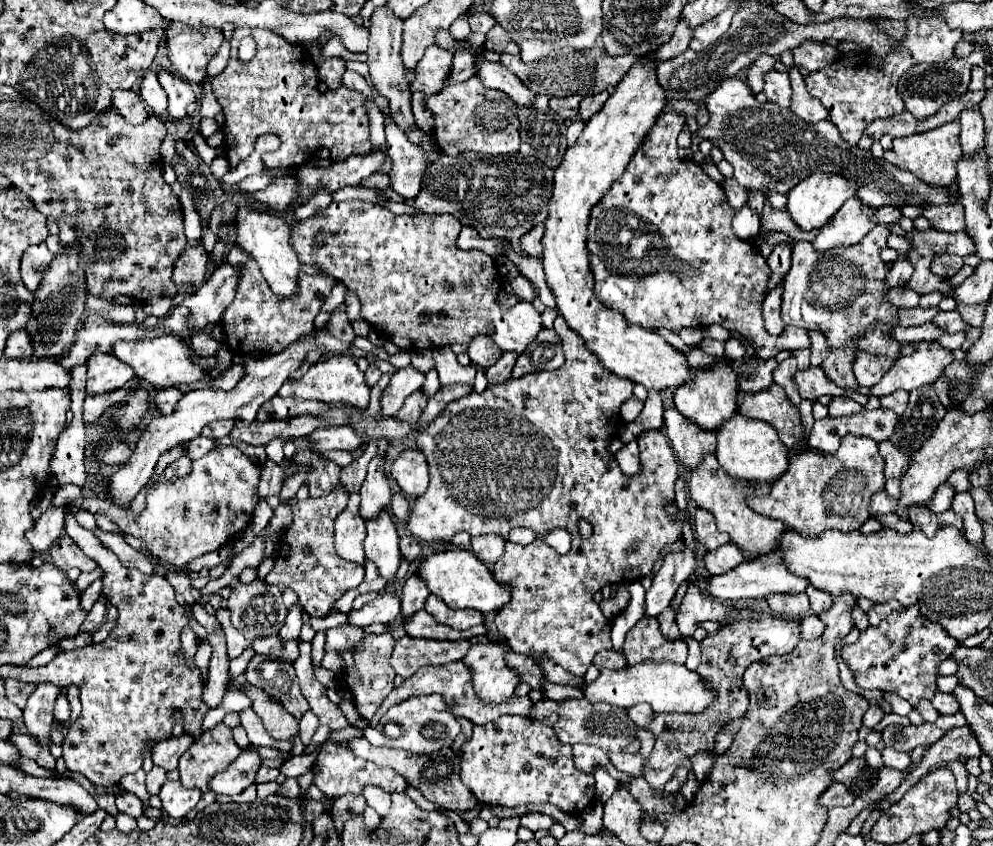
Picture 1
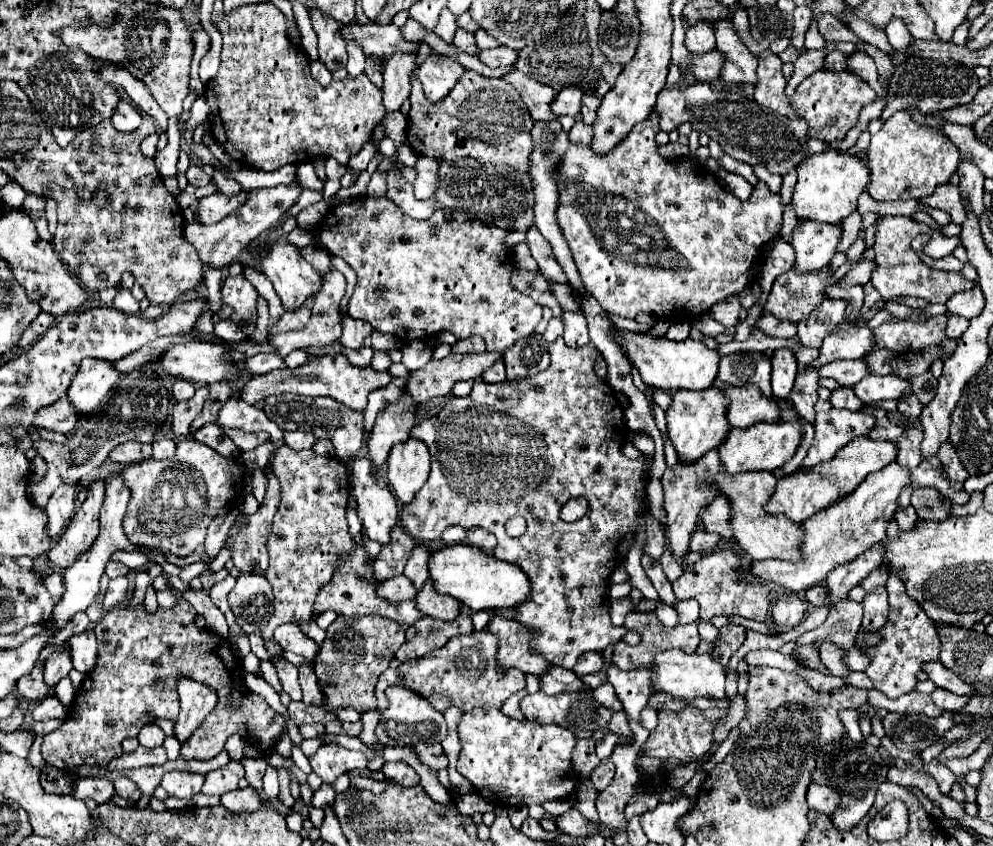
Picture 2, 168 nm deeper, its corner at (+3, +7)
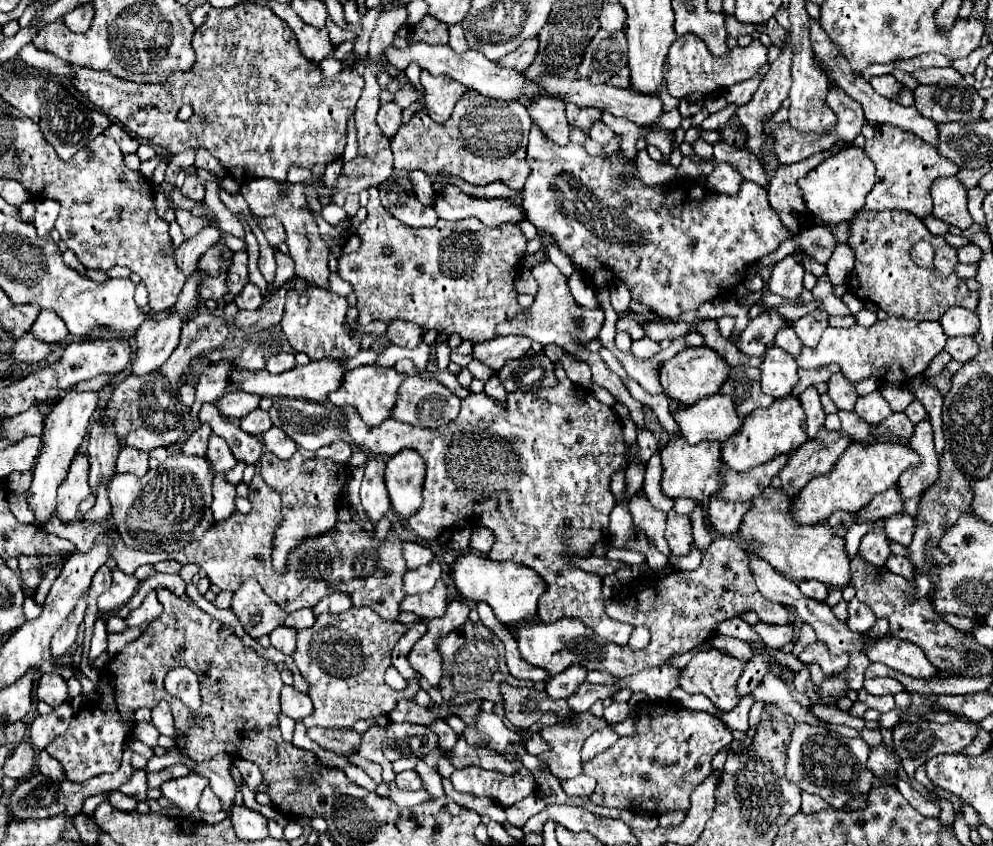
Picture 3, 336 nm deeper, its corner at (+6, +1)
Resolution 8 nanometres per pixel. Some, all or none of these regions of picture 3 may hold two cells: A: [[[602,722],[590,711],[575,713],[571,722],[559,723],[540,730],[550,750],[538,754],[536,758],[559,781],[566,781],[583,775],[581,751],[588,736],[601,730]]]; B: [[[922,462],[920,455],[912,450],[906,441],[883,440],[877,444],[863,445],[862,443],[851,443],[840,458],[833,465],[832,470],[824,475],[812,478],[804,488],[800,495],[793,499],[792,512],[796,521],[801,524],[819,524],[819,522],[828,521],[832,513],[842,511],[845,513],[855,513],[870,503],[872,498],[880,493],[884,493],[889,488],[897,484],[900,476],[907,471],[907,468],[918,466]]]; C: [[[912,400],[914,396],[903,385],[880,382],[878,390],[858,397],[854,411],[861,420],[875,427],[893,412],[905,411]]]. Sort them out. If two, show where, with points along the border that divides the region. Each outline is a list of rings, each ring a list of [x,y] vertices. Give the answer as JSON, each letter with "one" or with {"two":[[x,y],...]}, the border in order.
{"A":"one","B":"one","C":{"two":[[878,390],[889,405],[892,413]]}}

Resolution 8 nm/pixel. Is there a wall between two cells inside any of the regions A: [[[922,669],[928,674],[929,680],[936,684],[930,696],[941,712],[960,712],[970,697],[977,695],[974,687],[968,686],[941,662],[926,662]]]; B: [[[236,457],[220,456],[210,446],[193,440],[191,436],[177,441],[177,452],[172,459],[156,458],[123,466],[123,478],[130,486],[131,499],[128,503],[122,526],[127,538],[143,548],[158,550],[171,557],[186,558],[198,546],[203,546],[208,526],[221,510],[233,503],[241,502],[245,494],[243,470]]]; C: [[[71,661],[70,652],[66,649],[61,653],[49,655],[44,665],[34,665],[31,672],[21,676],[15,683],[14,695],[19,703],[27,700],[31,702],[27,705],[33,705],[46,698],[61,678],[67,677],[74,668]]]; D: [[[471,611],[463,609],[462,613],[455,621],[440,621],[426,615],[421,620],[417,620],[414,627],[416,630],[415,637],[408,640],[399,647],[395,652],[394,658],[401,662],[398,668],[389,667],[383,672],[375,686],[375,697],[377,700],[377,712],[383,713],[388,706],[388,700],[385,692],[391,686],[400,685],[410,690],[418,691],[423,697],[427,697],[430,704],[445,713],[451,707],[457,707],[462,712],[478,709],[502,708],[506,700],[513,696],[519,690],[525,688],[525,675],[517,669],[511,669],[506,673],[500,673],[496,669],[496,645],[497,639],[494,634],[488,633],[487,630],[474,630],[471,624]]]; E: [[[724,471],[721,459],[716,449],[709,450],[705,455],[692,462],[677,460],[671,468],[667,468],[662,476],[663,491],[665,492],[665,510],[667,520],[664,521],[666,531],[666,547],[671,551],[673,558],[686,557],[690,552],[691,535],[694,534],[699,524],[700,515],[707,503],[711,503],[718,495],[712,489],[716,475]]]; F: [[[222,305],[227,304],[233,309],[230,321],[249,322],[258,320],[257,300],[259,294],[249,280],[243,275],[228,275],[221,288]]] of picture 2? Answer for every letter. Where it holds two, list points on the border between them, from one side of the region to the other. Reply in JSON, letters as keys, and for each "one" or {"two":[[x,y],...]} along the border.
{"A":{"two":[[936,687],[942,687],[969,697]]},"B":"one","C":{"two":[[42,665],[44,683],[51,690]]},"D":{"two":[[474,630],[463,635],[454,635],[441,647],[424,656],[401,663]]},"E":"one","F":"one"}

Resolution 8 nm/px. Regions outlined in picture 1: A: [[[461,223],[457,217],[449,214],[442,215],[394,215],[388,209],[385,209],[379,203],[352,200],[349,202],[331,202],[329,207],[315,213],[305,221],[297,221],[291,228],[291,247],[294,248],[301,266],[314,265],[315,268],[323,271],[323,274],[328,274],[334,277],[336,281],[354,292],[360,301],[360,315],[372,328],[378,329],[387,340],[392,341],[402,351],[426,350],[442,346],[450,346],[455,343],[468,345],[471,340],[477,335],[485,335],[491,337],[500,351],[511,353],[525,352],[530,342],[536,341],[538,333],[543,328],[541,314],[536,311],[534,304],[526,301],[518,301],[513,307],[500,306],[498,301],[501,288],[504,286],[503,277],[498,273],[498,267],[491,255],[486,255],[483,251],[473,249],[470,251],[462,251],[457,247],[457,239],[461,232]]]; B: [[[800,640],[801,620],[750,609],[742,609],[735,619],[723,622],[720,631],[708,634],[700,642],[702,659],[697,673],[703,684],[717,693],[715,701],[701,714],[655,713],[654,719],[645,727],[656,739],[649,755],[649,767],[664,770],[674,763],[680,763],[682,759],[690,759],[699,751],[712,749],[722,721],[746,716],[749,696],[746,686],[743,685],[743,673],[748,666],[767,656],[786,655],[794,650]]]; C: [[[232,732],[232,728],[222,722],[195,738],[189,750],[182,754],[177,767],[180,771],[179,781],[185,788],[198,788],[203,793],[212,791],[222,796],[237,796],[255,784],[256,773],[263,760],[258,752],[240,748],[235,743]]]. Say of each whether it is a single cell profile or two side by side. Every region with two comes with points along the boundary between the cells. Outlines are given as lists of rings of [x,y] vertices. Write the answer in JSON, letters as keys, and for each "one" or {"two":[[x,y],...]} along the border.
{"A":"one","B":"one","C":{"two":[[243,750],[209,781],[209,790]]}}

